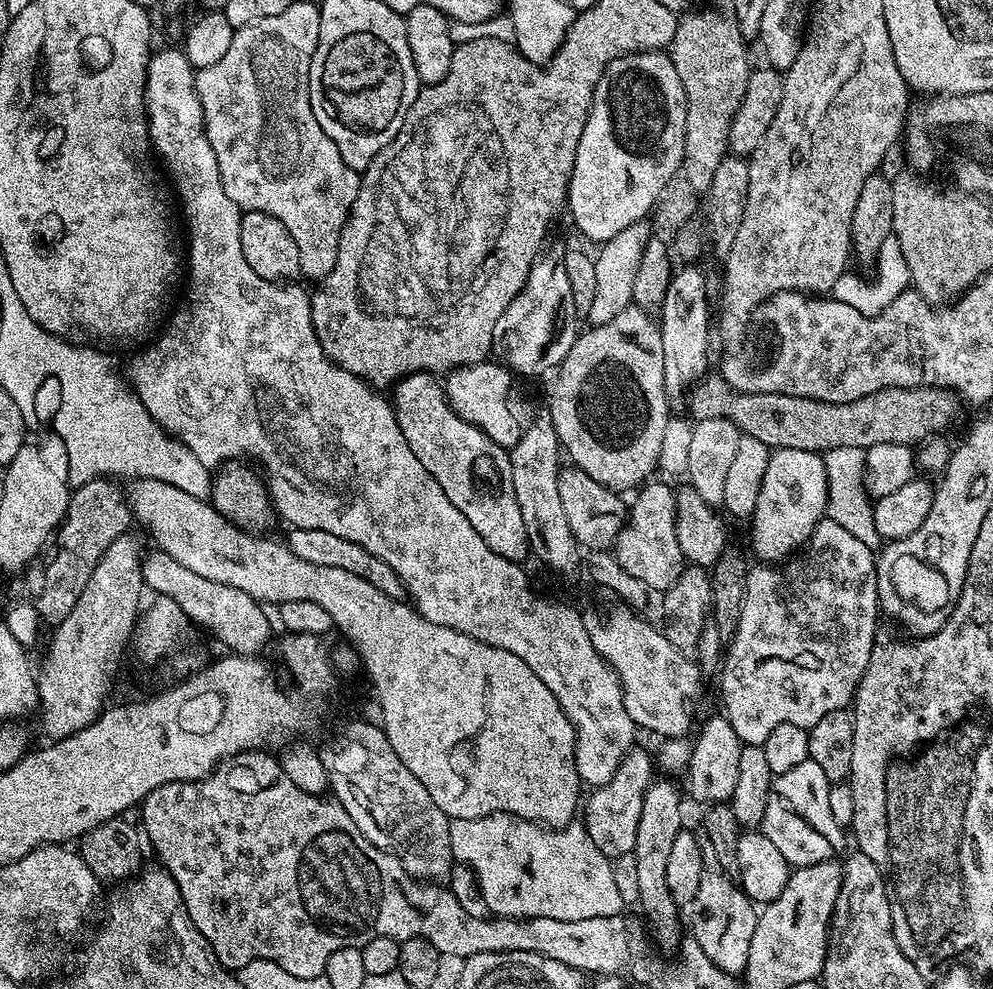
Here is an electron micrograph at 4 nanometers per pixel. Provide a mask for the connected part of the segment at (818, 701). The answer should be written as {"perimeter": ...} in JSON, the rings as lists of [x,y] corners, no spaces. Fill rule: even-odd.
{"perimeter":[[[825,518],[818,522],[814,534],[808,539],[806,547],[799,553],[798,558],[789,559],[779,566],[756,567],[760,568],[753,567],[746,578],[745,596],[738,618],[737,632],[726,644],[726,651],[722,656],[724,673],[720,676],[720,696],[725,704],[725,708],[722,708],[723,715],[728,717],[730,726],[734,726],[734,734],[738,734],[741,745],[763,746],[766,738],[770,738],[770,730],[774,730],[774,726],[782,726],[782,722],[794,722],[794,726],[809,729],[814,726],[814,722],[818,722],[818,718],[834,710],[845,710],[853,703],[856,687],[860,684],[862,674],[870,662],[872,647],[878,642],[876,619],[881,619],[882,613],[876,589],[876,556],[873,549],[868,548],[866,542],[858,542],[858,538],[854,538],[854,534],[846,530],[846,526],[838,526],[838,522],[833,520]]]}

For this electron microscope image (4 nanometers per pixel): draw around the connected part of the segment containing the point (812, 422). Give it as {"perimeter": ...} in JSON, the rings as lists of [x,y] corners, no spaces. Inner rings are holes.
{"perimeter":[[[719,374],[705,375],[704,379],[697,380],[693,383],[690,389],[690,395],[688,400],[688,412],[692,415],[693,421],[705,420],[706,418],[714,418],[715,416],[721,416],[726,418],[730,422],[734,422],[734,426],[739,428],[741,433],[750,438],[758,438],[758,442],[762,442],[769,450],[775,450],[777,448],[789,448],[790,450],[810,450],[811,452],[825,453],[829,452],[831,448],[863,448],[867,450],[870,446],[878,446],[882,442],[898,442],[899,444],[911,445],[912,440],[915,442],[923,442],[925,440],[931,440],[944,434],[944,431],[955,422],[960,416],[960,408],[962,409],[962,401],[955,392],[949,390],[949,388],[929,388],[927,386],[922,388],[883,388],[878,390],[874,394],[866,394],[866,398],[858,398],[854,402],[846,402],[845,404],[839,404],[838,402],[822,402],[821,400],[815,400],[814,398],[802,398],[801,396],[791,396],[790,394],[762,394],[761,392],[738,392],[736,389],[731,388],[724,380],[723,376]]]}

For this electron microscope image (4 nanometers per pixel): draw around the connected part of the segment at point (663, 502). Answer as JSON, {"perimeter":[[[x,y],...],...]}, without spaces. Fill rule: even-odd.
{"perimeter":[[[648,482],[635,493],[636,501],[627,509],[624,528],[614,545],[617,564],[645,584],[649,590],[663,594],[682,574],[686,561],[676,533],[676,494],[673,485]]]}

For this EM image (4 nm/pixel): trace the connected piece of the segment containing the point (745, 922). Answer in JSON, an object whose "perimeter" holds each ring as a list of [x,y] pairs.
{"perimeter":[[[708,839],[700,840],[702,850],[702,882],[698,882],[698,894],[686,905],[688,912],[688,928],[691,939],[702,946],[706,958],[714,962],[723,972],[743,973],[750,954],[750,938],[754,938],[754,926],[758,908],[748,899],[743,888],[735,879],[727,876],[718,862],[718,854],[714,854],[714,846]]]}

